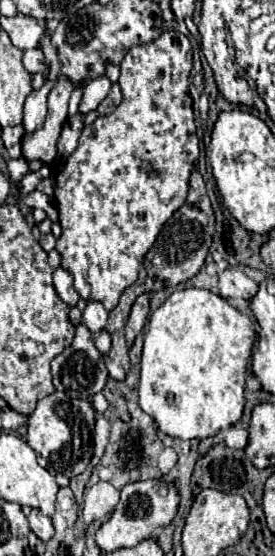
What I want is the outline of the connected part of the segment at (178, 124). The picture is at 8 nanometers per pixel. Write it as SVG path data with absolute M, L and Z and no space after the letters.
M163 32L157 40L143 44L143 46L135 46L127 52L127 56L123 58L120 64L120 77L118 84L120 85L123 102L117 106L117 110L113 114L107 114L103 118L97 118L93 124L83 128L83 134L79 138L79 144L75 148L75 152L65 160L61 172L55 176L55 200L57 200L57 210L59 210L59 222L63 228L63 234L57 240L55 250L61 254L61 268L65 268L71 276L73 276L73 286L75 292L83 298L83 300L97 300L101 302L107 310L113 310L121 292L125 288L129 288L139 274L139 268L143 264L145 254L149 252L149 248L153 246L157 234L161 232L163 224L173 216L173 212L177 212L185 198L187 198L187 184L189 184L189 174L193 170L193 162L199 158L199 140L195 134L195 124L193 124L193 108L191 108L191 96L189 96L189 72L191 72L191 44L187 40L187 36L183 36L181 32Z

